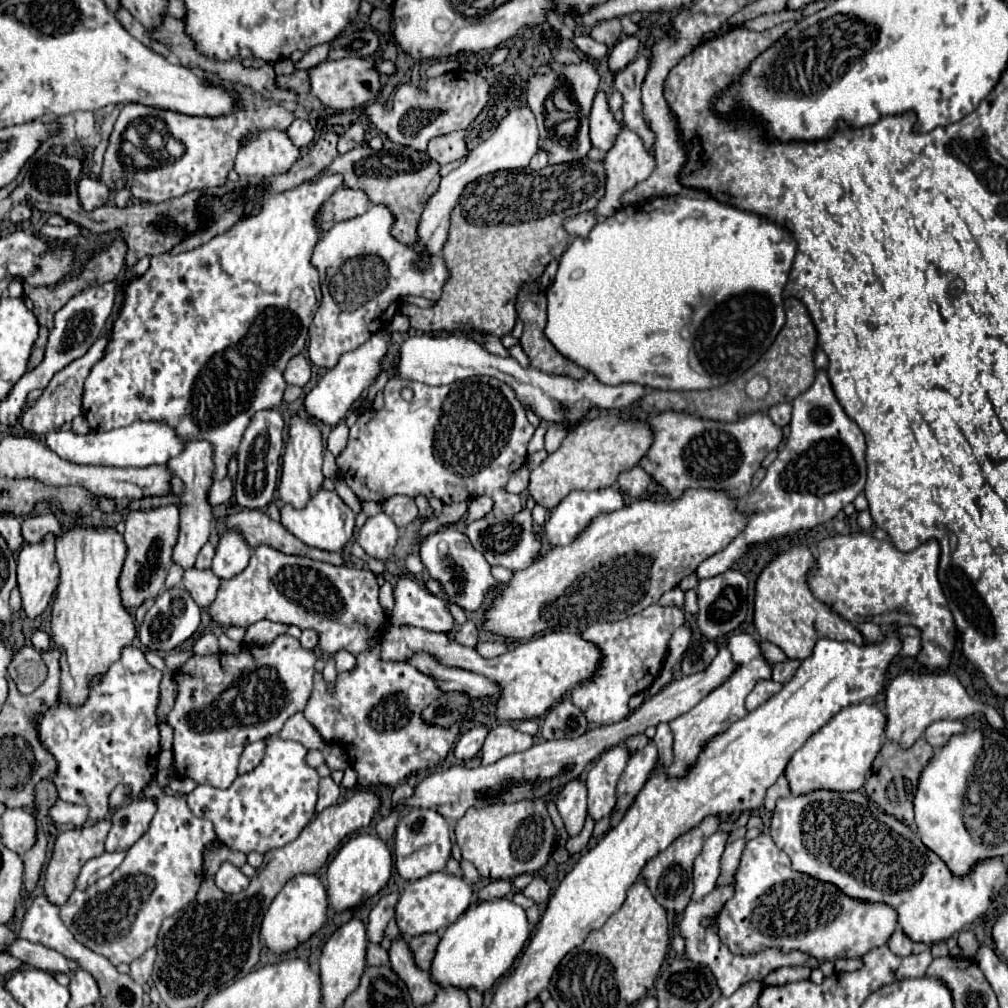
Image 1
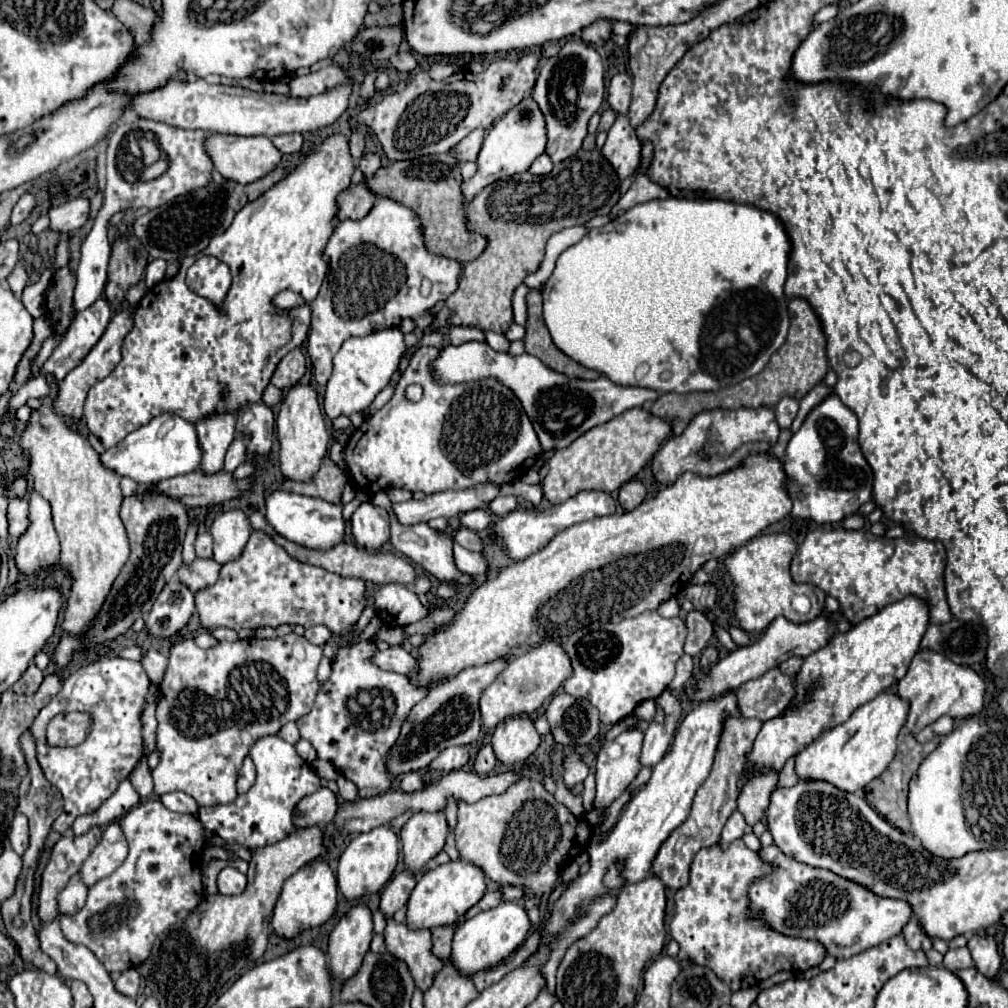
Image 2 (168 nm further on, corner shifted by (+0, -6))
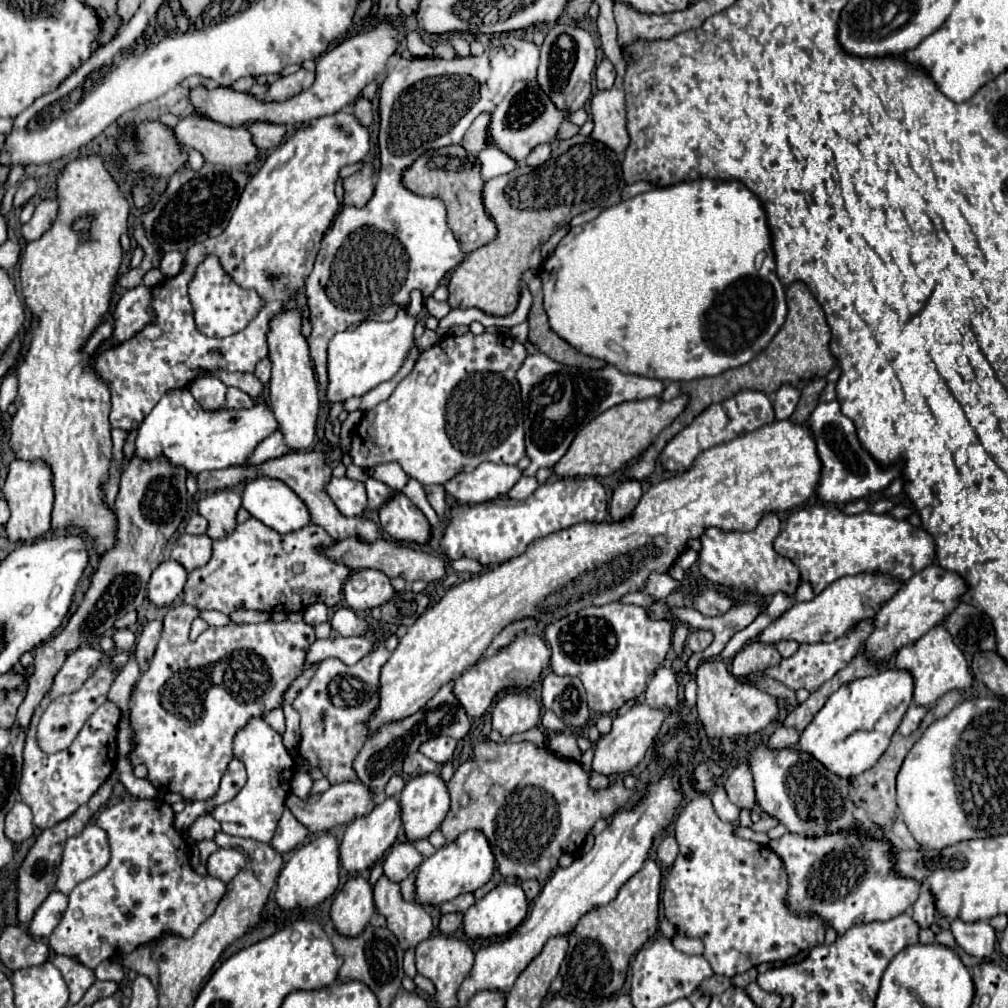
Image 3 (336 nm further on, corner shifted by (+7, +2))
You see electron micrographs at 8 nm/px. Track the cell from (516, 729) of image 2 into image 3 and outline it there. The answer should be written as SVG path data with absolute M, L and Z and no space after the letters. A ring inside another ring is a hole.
M506 692L492 708L492 728L502 736L526 732L540 724L540 704L530 694Z

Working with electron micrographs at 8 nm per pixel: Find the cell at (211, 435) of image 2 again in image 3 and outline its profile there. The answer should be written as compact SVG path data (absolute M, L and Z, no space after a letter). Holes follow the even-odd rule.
M202 378L190 384L192 396L196 396L196 400L204 404L204 408L224 408L226 390L226 384L218 378Z

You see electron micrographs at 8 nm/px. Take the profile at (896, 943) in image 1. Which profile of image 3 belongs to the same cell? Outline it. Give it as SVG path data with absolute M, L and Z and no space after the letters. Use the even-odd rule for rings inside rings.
M924 888L920 892L920 898L912 906L912 918L918 922L920 928L928 928L936 920L936 906L934 906L934 894Z

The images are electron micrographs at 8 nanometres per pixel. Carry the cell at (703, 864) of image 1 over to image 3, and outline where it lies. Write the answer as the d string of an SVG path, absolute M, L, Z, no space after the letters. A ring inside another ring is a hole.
M718 786L718 788L712 792L712 804L714 804L714 808L716 808L716 814L718 814L722 820L736 820L738 814L740 814L740 808L728 800L726 790L724 790L722 786Z

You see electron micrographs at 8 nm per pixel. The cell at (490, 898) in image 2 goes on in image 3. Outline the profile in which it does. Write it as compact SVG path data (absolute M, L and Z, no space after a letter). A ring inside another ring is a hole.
M460 894L454 900L448 900L444 904L440 904L440 912L448 914L448 912L466 912L472 904L474 904L474 896L472 894Z

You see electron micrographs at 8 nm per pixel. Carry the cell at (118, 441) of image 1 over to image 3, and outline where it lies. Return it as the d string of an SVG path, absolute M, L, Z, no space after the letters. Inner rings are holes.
M176 388L166 392L154 410L144 418L136 436L136 454L146 460L164 454L172 460L172 464L184 464L188 472L198 474L204 470L248 464L254 448L276 430L276 416L264 402L254 402L254 406L240 410L206 410L194 400L188 388Z

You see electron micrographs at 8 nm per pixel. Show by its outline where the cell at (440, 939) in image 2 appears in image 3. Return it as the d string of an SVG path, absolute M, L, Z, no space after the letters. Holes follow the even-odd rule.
M452 912L452 914L444 914L440 918L440 932L456 932L460 926L462 926L462 912ZM458 916L460 916L460 922L458 922Z

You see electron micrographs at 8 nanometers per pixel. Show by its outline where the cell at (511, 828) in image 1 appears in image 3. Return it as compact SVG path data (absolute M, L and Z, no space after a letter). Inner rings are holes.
M482 740L474 746L472 760L460 764L448 782L450 810L440 830L452 842L460 832L480 828L492 844L502 876L536 878L544 884L562 854L576 854L582 848L598 818L614 816L618 808L636 798L636 792L626 788L622 778L602 790L592 790L586 778L588 774L578 762L564 762L532 742L496 744ZM462 794L466 794L466 804Z

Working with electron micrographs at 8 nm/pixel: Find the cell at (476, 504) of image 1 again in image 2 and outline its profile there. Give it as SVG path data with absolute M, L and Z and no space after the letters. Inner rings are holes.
M497 496L491 504L489 504L489 510L495 514L495 516L505 516L507 512L515 510L517 508L517 498L515 496Z

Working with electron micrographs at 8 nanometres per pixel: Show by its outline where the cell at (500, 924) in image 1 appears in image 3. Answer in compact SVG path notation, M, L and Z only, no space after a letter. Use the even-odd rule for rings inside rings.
M498 884L464 914L468 938L490 938L512 932L528 914L528 900L520 884Z

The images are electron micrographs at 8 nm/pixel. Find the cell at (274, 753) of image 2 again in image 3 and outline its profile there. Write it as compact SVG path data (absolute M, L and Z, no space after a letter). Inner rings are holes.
M250 718L244 728L234 736L234 758L242 760L248 772L246 786L230 802L218 806L212 816L222 824L222 830L230 836L252 838L258 842L270 842L276 824L284 810L284 800L290 792L290 778L294 762L282 744L282 736L274 732L262 718Z

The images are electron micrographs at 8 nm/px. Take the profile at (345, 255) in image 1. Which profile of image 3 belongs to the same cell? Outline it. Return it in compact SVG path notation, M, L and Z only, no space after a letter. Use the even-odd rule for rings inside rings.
M500 34L492 38L490 44L486 44L484 52L480 56L456 56L452 60L442 58L400 58L400 62L394 66L394 70L388 72L386 80L380 88L380 174L376 180L374 196L370 202L362 208L356 206L344 206L336 220L332 222L330 230L326 232L322 240L322 248L316 256L314 270L308 276L306 282L306 298L310 308L310 322L312 322L312 334L308 338L310 344L310 356L314 360L316 378L322 388L328 386L328 368L326 368L326 356L328 356L328 342L334 334L344 332L352 324L360 324L368 320L370 316L382 312L390 304L404 306L410 300L410 290L418 288L424 298L428 298L440 280L446 276L448 270L456 268L464 252L460 250L458 240L454 238L454 232L446 224L446 206L440 198L432 196L418 196L410 192L402 184L402 174L416 162L418 156L422 156L428 148L442 148L450 144L460 144L466 130L474 122L474 118L482 112L494 112L494 108L504 100L508 90L518 80L534 80L536 68L538 68L538 46L524 38L510 34ZM496 48L512 48L514 54L506 58L490 58L490 52Z

